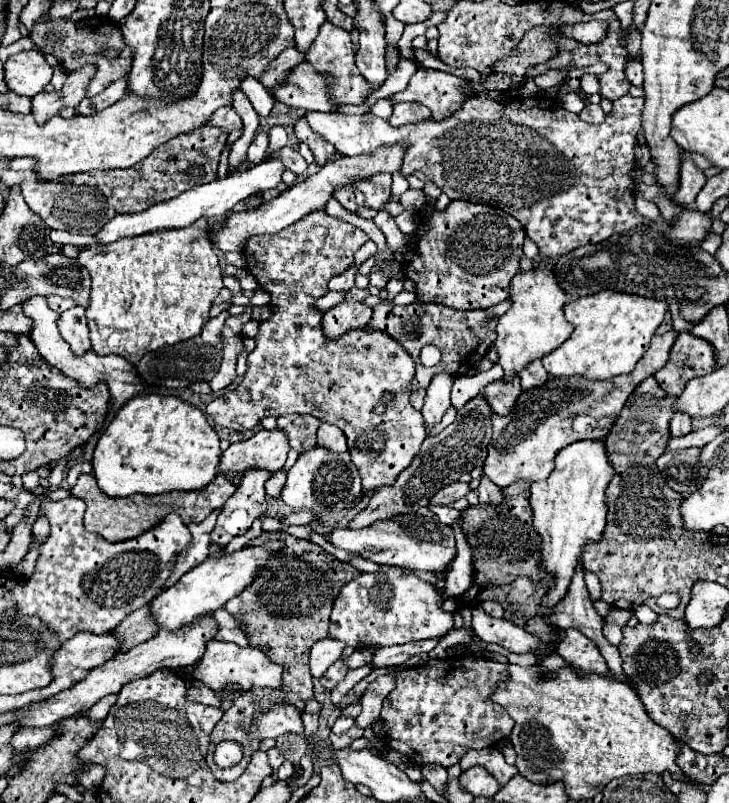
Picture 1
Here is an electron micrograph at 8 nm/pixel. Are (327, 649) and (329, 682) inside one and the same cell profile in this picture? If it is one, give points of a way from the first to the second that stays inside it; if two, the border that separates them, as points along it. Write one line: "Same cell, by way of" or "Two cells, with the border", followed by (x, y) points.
Two cells, with the border (320, 679), (328, 671), (328, 668), (330, 668), (330, 666), (332, 666), (332, 664), (336, 662), (336, 660), (339, 660), (341, 657), (344, 657)

